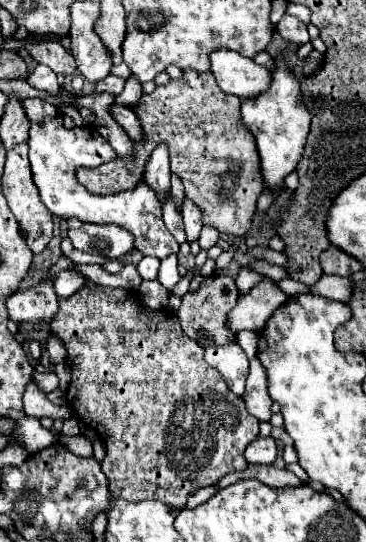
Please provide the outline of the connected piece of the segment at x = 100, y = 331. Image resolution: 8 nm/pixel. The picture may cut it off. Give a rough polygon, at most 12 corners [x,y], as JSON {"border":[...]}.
{"border":[[139,292],[59,300],[109,492],[183,510],[259,434]]}

